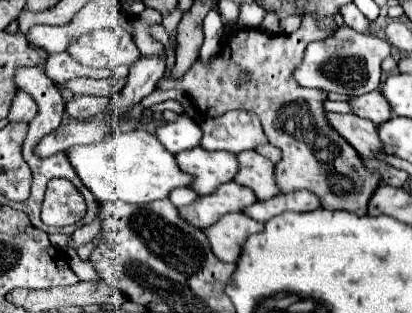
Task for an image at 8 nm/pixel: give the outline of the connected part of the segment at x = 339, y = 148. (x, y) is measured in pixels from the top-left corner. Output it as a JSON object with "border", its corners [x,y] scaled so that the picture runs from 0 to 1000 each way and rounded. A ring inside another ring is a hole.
{"border":[[[733,61],[728,93],[704,112],[573,93],[549,118],[539,163],[524,182],[510,195],[481,188],[447,246],[388,252],[383,278],[451,291],[471,316],[481,355],[500,374],[534,374],[558,348],[621,361],[650,450],[684,482],[684,508],[665,534],[665,572],[680,610],[748,604],[777,629],[786,668],[888,687],[893,636],[922,578],[913,559],[893,559],[893,546],[883,546],[874,502],[854,482],[854,470],[796,406],[786,380],[791,361],[782,348],[791,297],[738,284],[709,252],[709,220],[728,201],[743,144],[796,112],[806,105],[777,99],[757,61]],[[587,220],[607,227],[607,259],[597,272],[573,265]]]}

